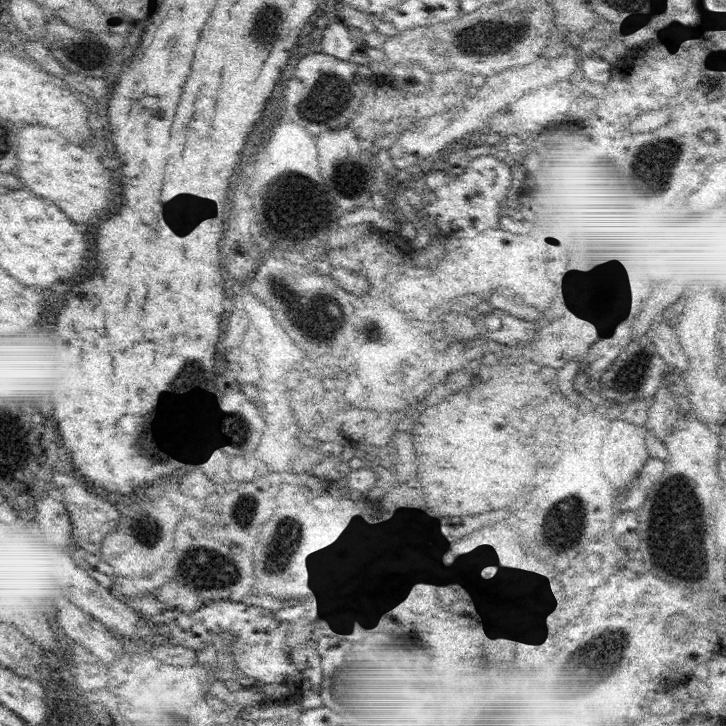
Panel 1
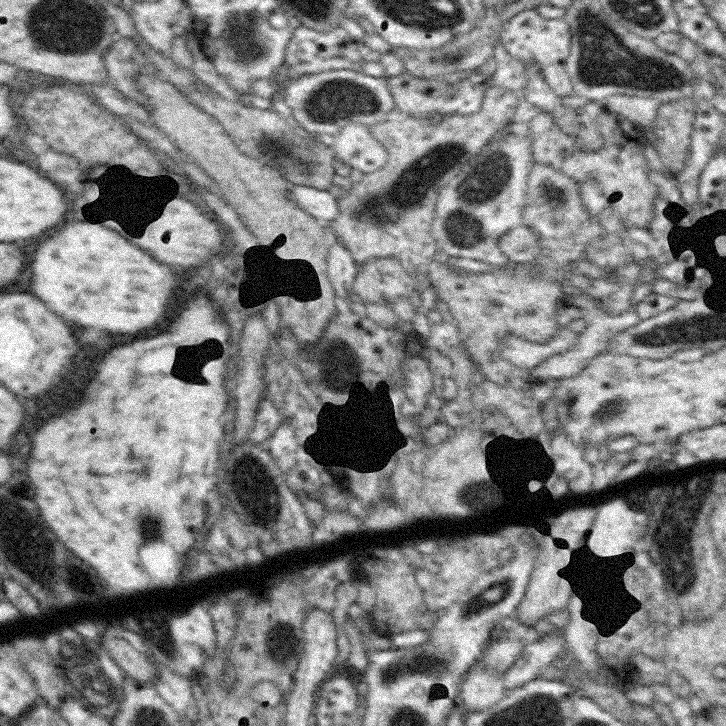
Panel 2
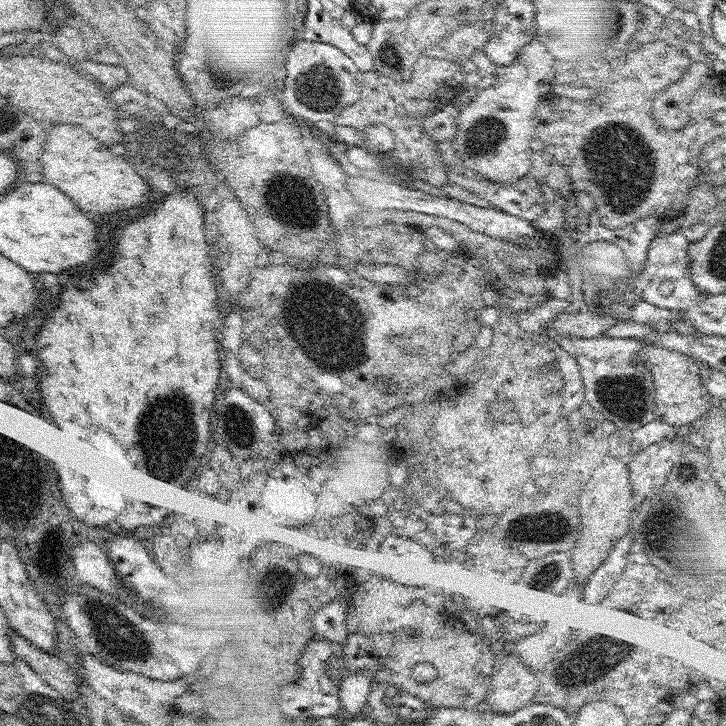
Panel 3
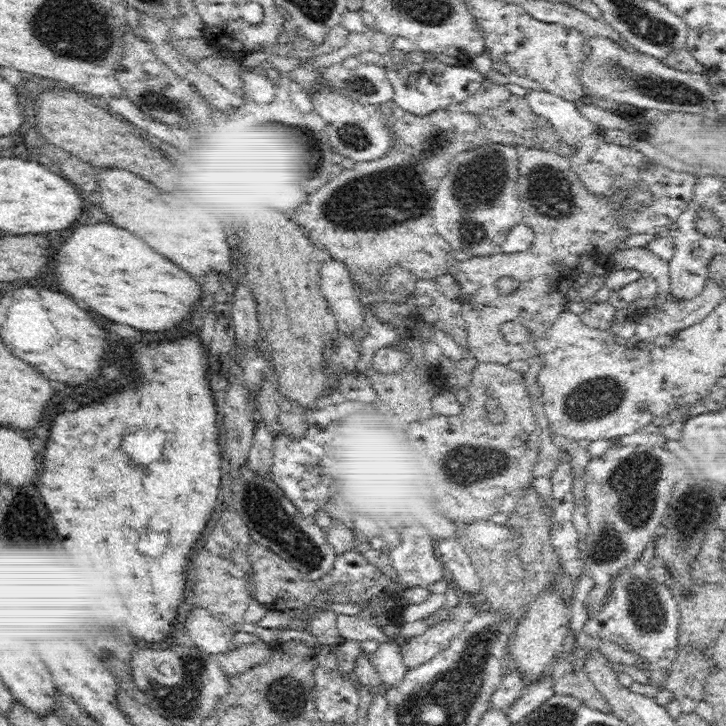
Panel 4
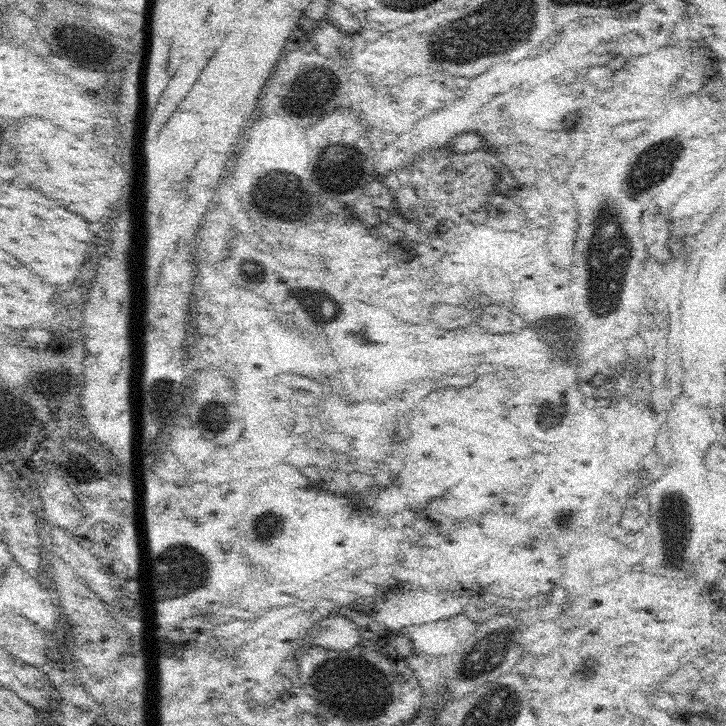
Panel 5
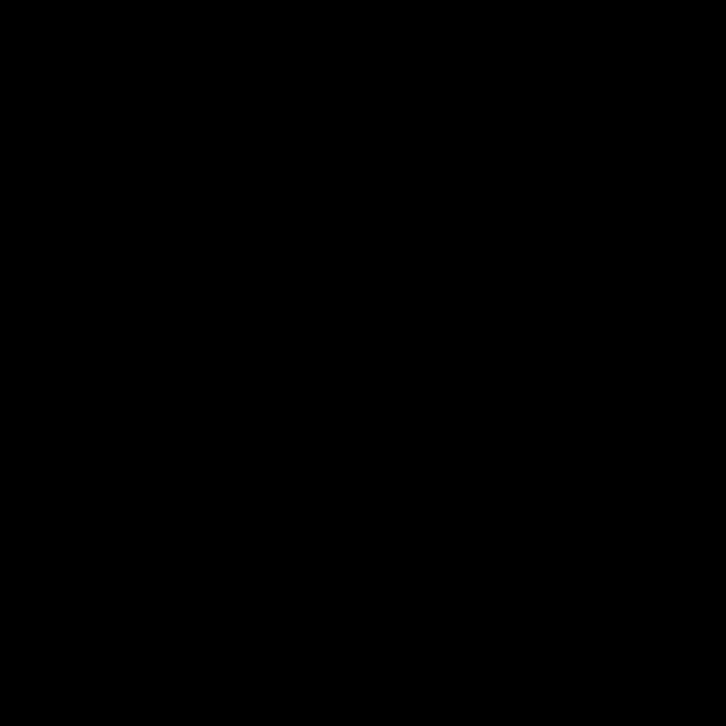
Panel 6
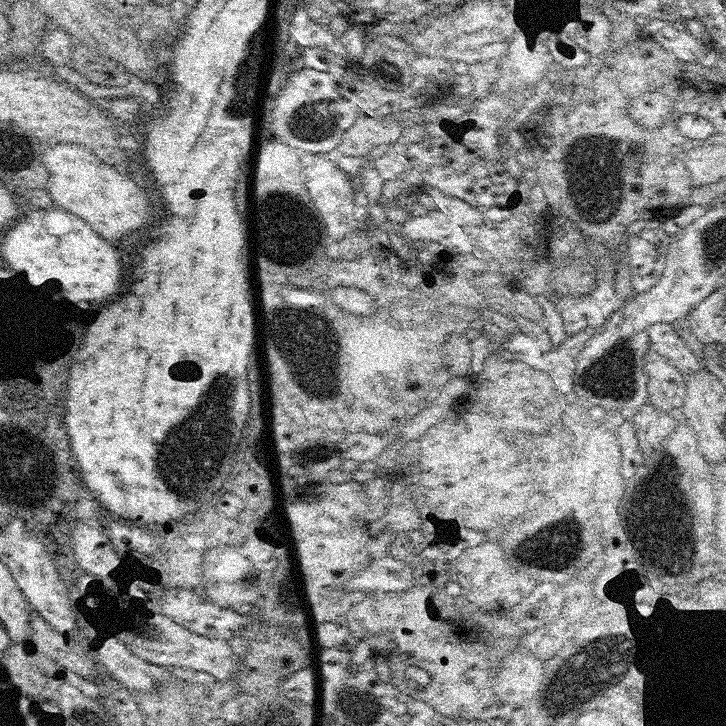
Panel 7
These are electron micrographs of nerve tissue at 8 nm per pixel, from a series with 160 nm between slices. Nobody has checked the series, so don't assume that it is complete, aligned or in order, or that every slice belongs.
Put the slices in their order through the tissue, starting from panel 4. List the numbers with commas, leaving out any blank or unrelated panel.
4, 2, 3, 7, 1, 5

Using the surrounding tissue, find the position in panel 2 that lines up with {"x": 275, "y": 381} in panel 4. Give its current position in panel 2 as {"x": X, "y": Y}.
{"x": 286, "y": 377}

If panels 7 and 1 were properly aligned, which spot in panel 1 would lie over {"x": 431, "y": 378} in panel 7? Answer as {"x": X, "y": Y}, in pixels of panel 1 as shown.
{"x": 431, "y": 365}

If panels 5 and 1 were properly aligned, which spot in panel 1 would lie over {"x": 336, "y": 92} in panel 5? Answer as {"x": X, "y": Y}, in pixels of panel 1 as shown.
{"x": 349, "y": 92}

